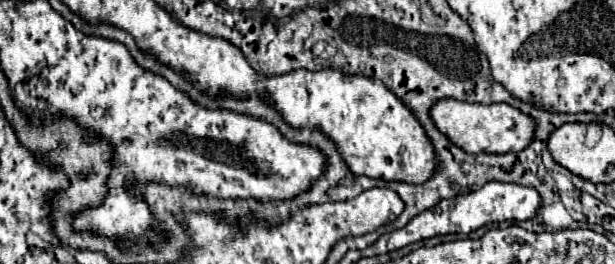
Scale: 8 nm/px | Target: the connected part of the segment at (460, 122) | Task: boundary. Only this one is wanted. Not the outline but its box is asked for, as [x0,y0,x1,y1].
[430,100,536,154]

